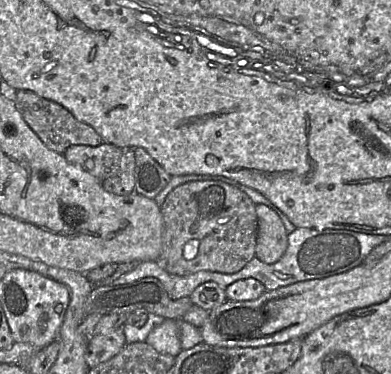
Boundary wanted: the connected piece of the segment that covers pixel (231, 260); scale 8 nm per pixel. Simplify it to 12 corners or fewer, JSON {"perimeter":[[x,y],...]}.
{"perimeter":[[221,181],[161,205],[170,274],[236,273],[255,257],[255,203]]}

